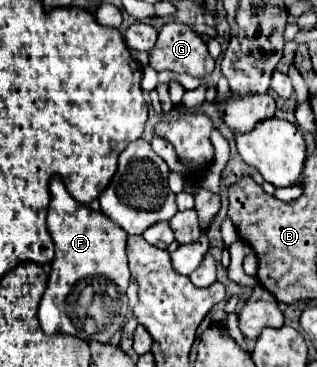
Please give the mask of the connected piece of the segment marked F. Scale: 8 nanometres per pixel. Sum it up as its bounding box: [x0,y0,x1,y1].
[38,176,130,342]

